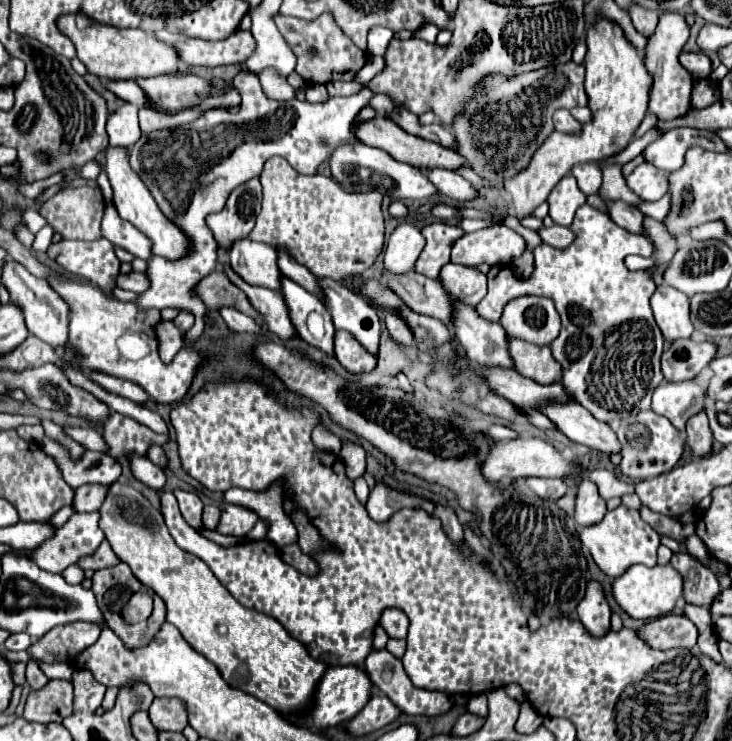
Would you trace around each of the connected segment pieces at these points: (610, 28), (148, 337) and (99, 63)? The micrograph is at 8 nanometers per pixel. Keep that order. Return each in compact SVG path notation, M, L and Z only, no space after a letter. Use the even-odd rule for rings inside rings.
M596 14L594 22L586 32L588 52L584 58L586 66L586 94L590 110L594 114L592 124L582 126L582 134L552 132L548 140L534 152L528 168L516 172L504 180L504 190L510 196L510 206L518 220L532 216L532 212L548 198L560 176L566 176L578 162L600 162L628 146L636 128L648 112L648 100L652 90L652 76L644 66L644 58L626 40L624 30L606 16Z
M66 276L62 280L50 278L52 288L70 304L70 336L68 342L84 356L82 366L108 372L112 376L130 380L146 390L158 404L180 402L200 364L206 360L202 352L196 352L192 344L184 344L170 364L164 364L158 354L156 326L160 324L160 310L138 312L132 302L122 302L114 296L106 296L90 282Z
M72 14L60 16L58 28L74 42L78 60L88 68L90 74L102 80L138 80L178 72L178 52L170 44L164 44L142 30L120 30L98 22L88 22L84 28L80 28L78 18L80 16Z

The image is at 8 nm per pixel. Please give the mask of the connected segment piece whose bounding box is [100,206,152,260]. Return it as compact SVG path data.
M106 206L106 214L102 218L102 238L108 238L114 246L128 250L136 258L148 260L150 254L150 240L140 234L132 224L126 220L120 220L114 206Z

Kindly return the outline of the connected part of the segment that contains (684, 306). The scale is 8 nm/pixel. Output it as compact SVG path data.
M662 284L652 294L650 306L654 312L656 324L660 326L668 342L674 342L678 338L690 338L694 328L690 322L688 296L684 296L684 292L676 288L668 288L668 284Z

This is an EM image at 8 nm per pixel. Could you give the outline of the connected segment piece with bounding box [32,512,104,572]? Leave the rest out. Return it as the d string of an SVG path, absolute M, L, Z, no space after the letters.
M76 512L62 528L56 530L54 538L36 548L32 560L48 572L62 572L70 564L76 564L78 558L94 554L104 540L104 532L98 522L100 512Z

